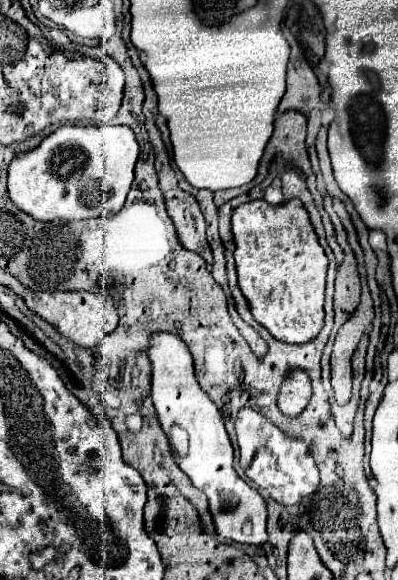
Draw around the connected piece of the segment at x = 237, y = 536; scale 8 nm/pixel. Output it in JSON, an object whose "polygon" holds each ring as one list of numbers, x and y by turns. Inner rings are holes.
{"polygon":[[152,334,152,346,148,350,148,356,152,360,152,400,158,412,158,420,164,432,170,432,174,426,188,432,188,454,174,454,174,460,180,470,192,480,192,484,208,496,210,514,214,518,218,536,252,546,266,544,266,502,258,494,258,490,248,486,236,474,232,464,234,448,224,428,220,410,196,382,192,356,186,344,176,334]]}

